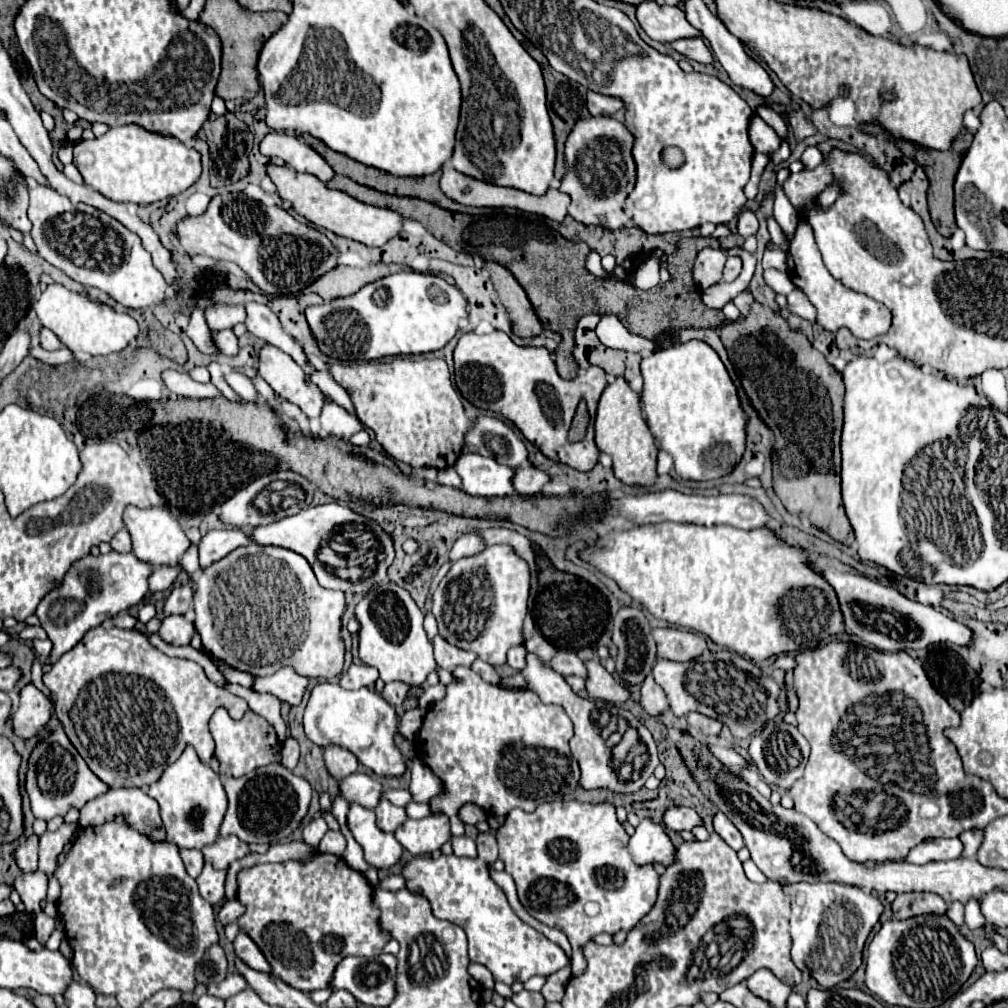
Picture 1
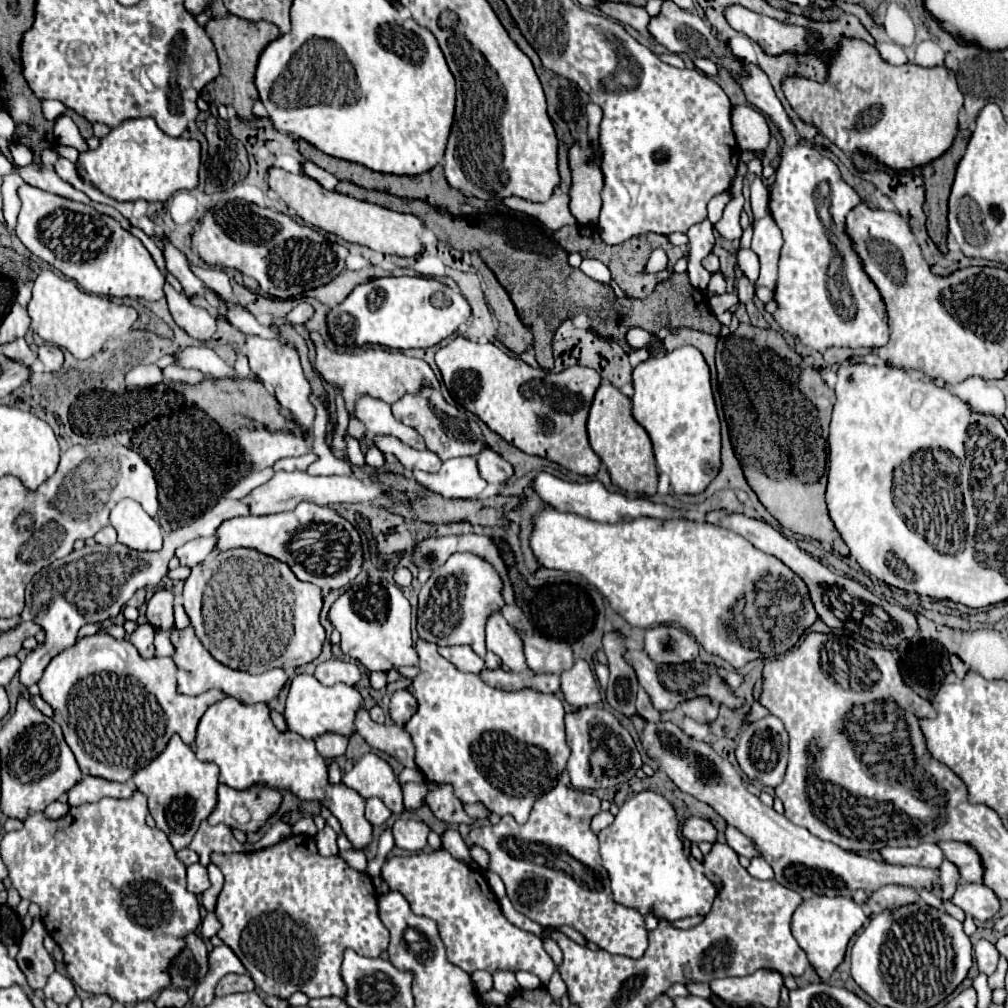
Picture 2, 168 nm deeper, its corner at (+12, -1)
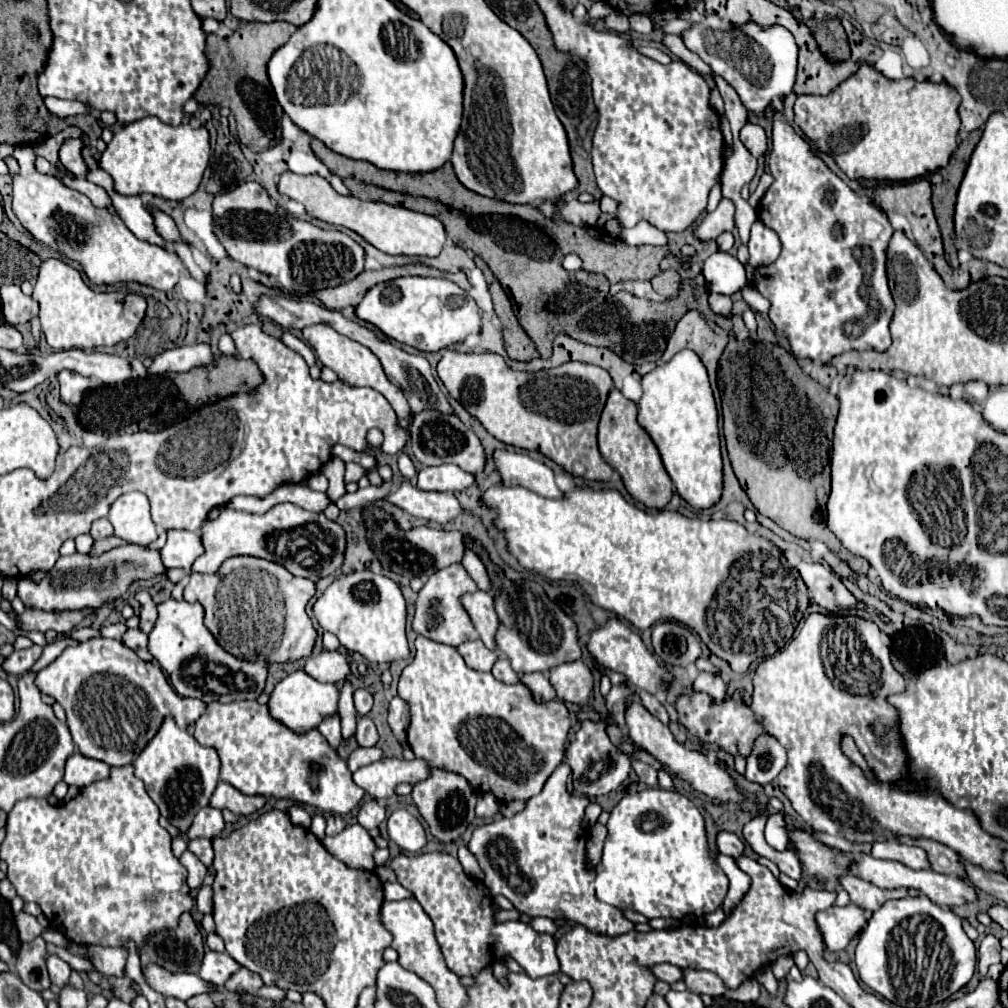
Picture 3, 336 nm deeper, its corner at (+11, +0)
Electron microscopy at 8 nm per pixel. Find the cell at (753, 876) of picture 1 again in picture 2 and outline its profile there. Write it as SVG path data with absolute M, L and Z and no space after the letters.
M751 859L751 865L747 871L757 879L773 879L775 877L771 871L771 865L765 859Z

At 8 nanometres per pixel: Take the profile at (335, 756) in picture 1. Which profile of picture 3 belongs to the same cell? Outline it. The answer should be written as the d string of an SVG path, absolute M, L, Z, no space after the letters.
M338 714L328 716L328 718L318 726L318 730L320 730L320 734L328 740L328 744L330 744L334 750L338 750L338 746L340 746L340 742L342 742L342 736L340 736L340 718L338 718Z

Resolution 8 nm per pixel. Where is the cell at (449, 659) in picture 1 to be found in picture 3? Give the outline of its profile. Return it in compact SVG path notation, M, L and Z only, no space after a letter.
M476 640L476 642L464 642L458 648L458 654L464 658L464 662L472 668L472 670L482 670L488 672L492 668L492 664L498 660L498 654L488 650L484 646L484 642Z

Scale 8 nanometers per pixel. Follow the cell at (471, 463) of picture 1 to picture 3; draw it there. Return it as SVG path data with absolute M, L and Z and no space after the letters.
M440 464L440 466L424 466L418 472L418 488L420 490L436 490L436 492L460 492L474 484L474 476L458 468L456 464Z

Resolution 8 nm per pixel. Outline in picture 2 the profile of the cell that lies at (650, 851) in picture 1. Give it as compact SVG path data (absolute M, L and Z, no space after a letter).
M641 791L621 805L615 821L599 833L601 859L611 881L615 903L631 907L641 915L653 911L657 919L669 919L669 921L693 917L693 915L707 915L717 891L703 873L691 867L689 853L685 851L679 831L681 831L681 821L677 819L673 805L669 803L669 799L665 799L655 791Z

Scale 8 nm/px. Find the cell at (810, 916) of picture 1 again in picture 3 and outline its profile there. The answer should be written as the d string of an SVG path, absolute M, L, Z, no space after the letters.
M832 904L828 910L816 914L816 924L826 950L842 952L850 944L850 940L866 926L866 914L856 904L842 908Z

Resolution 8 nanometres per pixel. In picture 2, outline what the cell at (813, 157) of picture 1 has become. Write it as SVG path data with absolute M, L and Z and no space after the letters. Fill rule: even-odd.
M753 63L745 65L745 73L733 77L741 83L747 99L773 121L783 137L777 175L769 193L771 217L785 239L773 297L777 303L777 311L773 313L775 321L783 331L795 335L805 347L819 353L825 353L829 347L883 347L889 339L885 303L875 283L871 283L871 277L863 271L859 255L855 255L851 239L845 233L845 217L841 217L861 203L859 193L841 179L831 159L815 147L805 147L767 75ZM823 205L827 205L833 219L831 233L827 233L819 215ZM835 253L841 255L841 263L833 263Z

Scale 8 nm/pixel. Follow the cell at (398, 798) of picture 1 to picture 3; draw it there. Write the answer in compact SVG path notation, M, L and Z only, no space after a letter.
M418 636L416 656L400 676L398 696L406 700L412 710L408 744L412 746L416 758L426 760L430 766L444 766L446 770L464 776L476 792L494 794L500 804L514 800L528 802L542 790L544 782L564 760L568 730L572 728L572 720L564 702L550 700L546 704L536 704L524 684L504 684L490 672L476 672L468 668L452 646Z

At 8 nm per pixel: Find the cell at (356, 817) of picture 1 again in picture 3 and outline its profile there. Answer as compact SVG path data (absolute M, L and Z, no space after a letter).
M244 700L244 702L210 702L206 712L198 718L194 726L194 738L202 746L210 746L218 752L222 760L220 768L220 778L228 784L232 784L236 790L242 794L254 796L274 796L274 798L290 798L294 802L304 802L320 810L330 810L330 812L340 812L342 816L350 814L362 800L364 790L354 784L352 772L346 766L346 760L342 760L326 742L326 738L318 730L310 730L304 736L296 736L290 732L280 720L276 720L270 714L268 706L258 704L256 700Z

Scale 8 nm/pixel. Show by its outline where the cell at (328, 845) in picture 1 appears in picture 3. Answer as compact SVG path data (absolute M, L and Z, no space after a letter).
M332 814L328 818L328 826L326 826L326 836L336 836L340 834L344 828L348 826L348 820L344 816L338 816L338 814Z

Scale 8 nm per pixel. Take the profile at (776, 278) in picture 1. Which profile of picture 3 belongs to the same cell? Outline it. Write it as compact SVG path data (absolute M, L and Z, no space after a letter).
M760 220L754 222L752 226L752 234L750 234L750 242L748 242L748 250L750 250L750 266L758 268L758 266L768 266L772 264L778 256L780 256L780 238L778 234L764 226Z

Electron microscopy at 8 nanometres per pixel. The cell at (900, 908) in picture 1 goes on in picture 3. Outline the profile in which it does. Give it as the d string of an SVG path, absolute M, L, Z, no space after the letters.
M844 876L840 878L840 884L844 890L848 890L850 894L850 900L864 908L864 910L878 910L884 902L888 900L894 900L894 898L906 898L908 896L908 890L906 888L896 888L896 890L882 890L878 886L874 886L872 882L868 880L862 880L858 876Z

